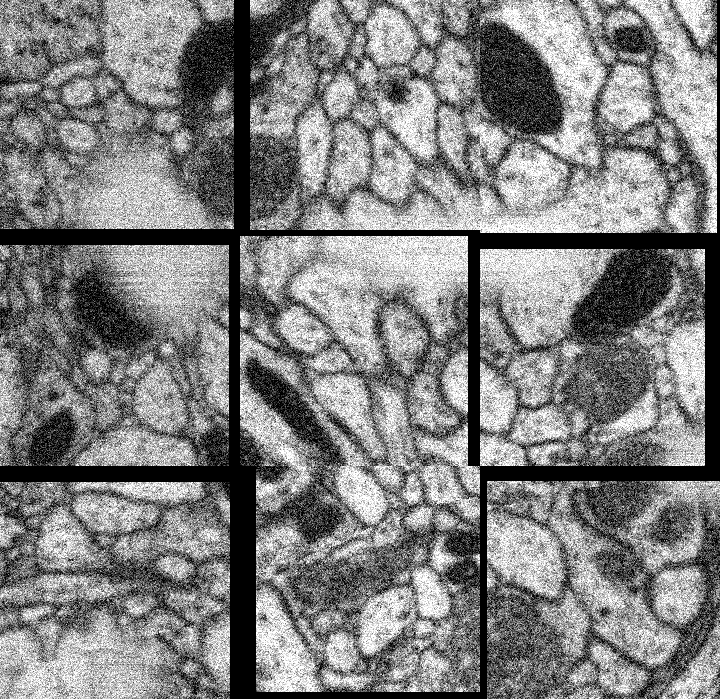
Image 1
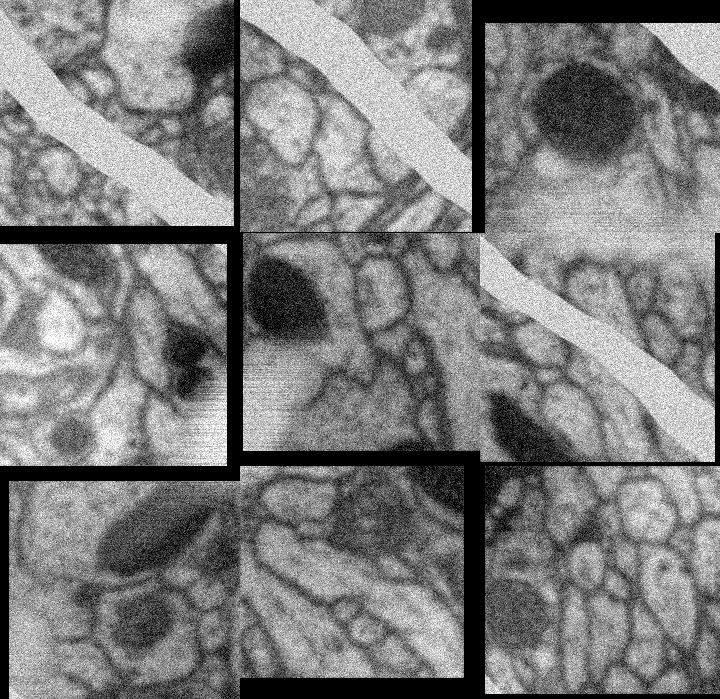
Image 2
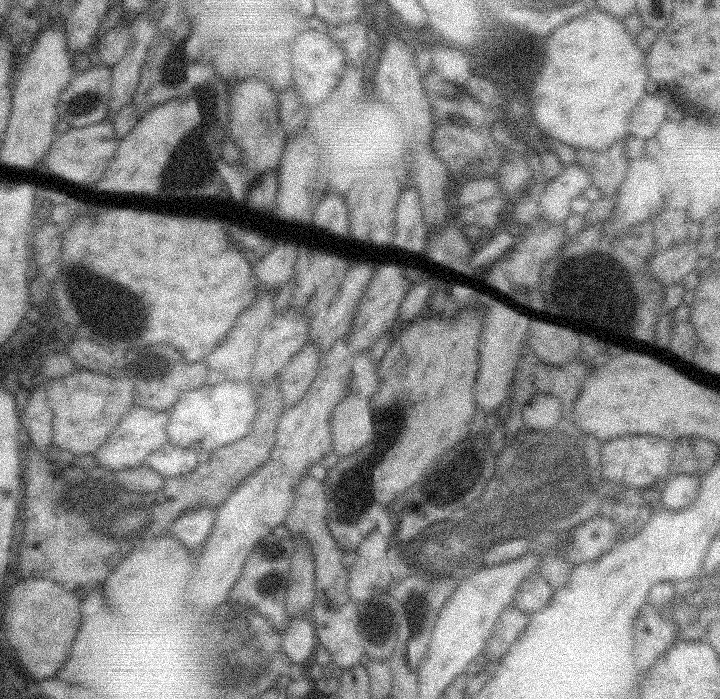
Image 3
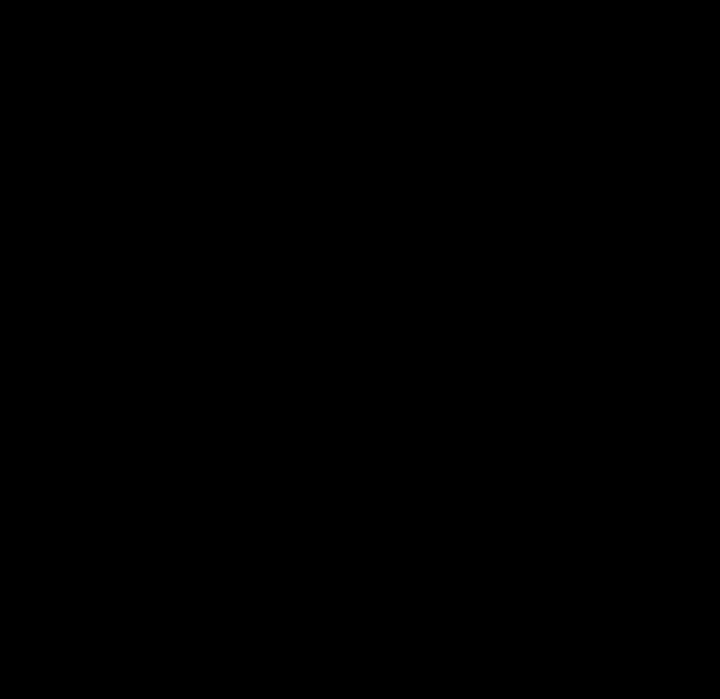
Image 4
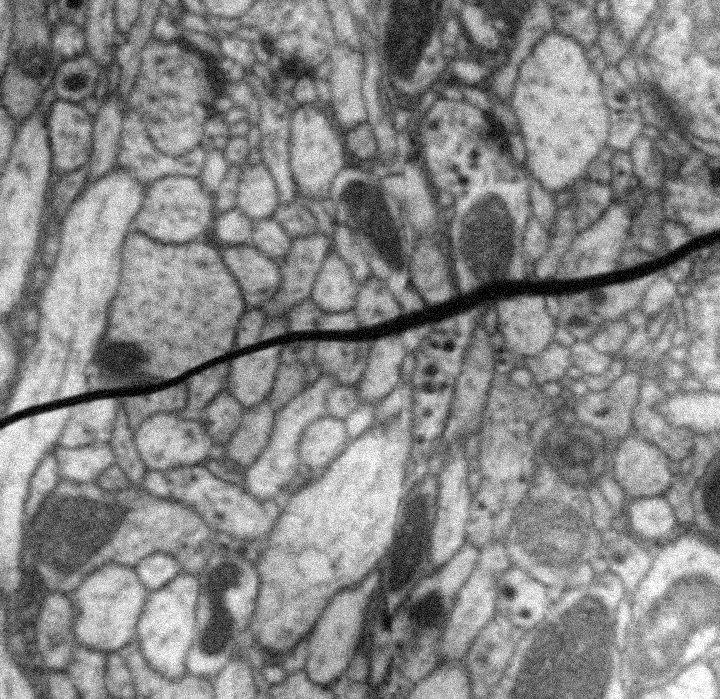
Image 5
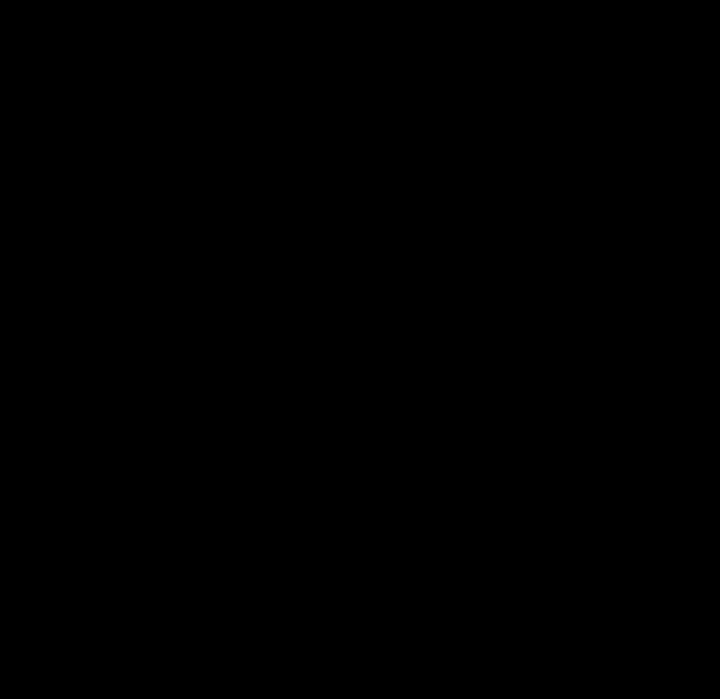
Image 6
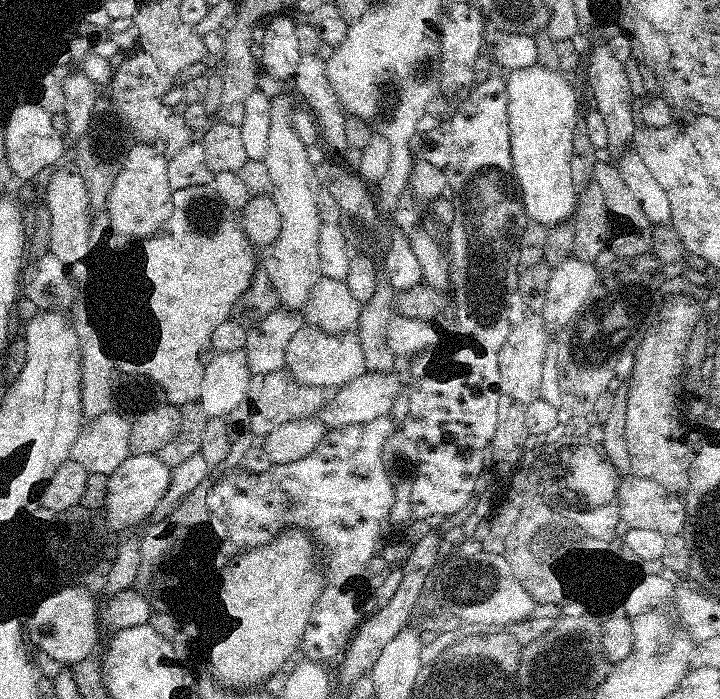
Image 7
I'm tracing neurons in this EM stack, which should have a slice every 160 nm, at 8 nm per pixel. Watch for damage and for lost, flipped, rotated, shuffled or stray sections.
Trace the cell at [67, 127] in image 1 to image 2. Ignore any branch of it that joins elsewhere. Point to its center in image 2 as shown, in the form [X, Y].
[57, 163]

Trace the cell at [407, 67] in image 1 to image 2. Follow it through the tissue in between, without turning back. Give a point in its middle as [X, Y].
[666, 587]

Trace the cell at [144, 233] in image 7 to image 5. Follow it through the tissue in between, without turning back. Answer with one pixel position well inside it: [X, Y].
[177, 210]

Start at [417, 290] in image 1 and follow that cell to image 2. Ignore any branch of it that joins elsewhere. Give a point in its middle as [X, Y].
[677, 298]

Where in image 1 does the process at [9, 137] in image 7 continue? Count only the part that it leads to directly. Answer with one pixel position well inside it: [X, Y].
[628, 101]

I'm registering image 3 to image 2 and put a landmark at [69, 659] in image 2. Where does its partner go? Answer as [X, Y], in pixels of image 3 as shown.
[169, 426]

